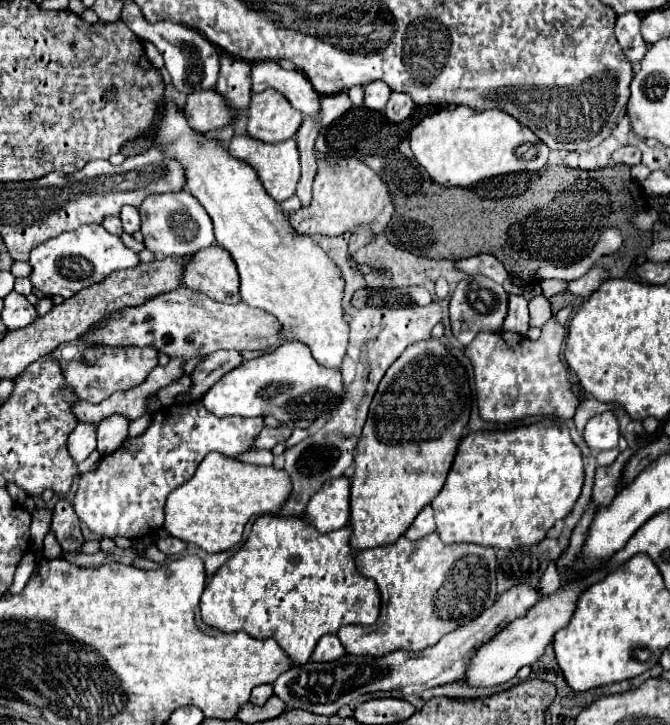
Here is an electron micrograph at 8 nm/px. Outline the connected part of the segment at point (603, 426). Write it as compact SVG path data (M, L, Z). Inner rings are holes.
M602 413L594 415L584 431L584 439L592 449L604 451L604 449L614 449L618 445L618 419L614 413Z

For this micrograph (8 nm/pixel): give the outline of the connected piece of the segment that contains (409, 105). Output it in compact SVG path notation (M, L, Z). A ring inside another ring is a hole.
M392 93L388 99L388 105L386 105L386 117L394 123L400 123L412 113L412 109L414 109L414 101L410 95Z

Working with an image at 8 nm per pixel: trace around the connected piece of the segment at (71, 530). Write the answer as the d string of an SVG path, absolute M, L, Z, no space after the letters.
M60 499L54 505L54 517L52 517L52 531L56 533L56 539L66 553L76 553L84 545L84 537L80 531L80 519L74 513L74 509L68 505L66 499Z

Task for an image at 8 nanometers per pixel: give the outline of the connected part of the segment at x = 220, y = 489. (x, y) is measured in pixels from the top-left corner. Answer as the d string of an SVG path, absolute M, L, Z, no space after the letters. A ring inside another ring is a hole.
M208 453L194 477L180 485L166 503L164 529L186 543L196 543L208 553L234 547L242 539L244 525L254 515L280 513L292 493L292 481L274 465L252 465L220 453Z

